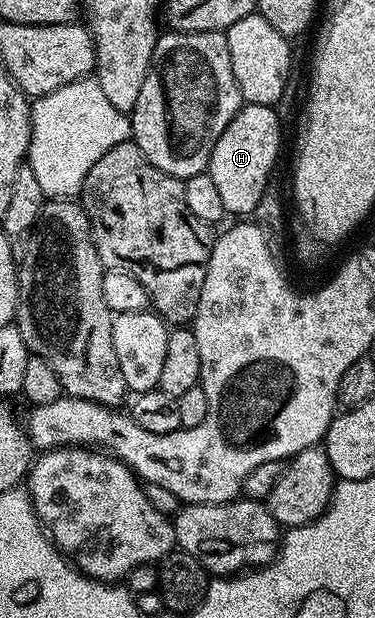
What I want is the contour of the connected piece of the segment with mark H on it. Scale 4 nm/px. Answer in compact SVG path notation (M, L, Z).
M243 104L232 123L224 127L220 139L216 139L216 147L212 147L208 172L212 183L216 183L227 214L253 214L256 203L260 203L260 195L264 195L272 183L270 172L282 149L282 121L278 111L268 105Z

